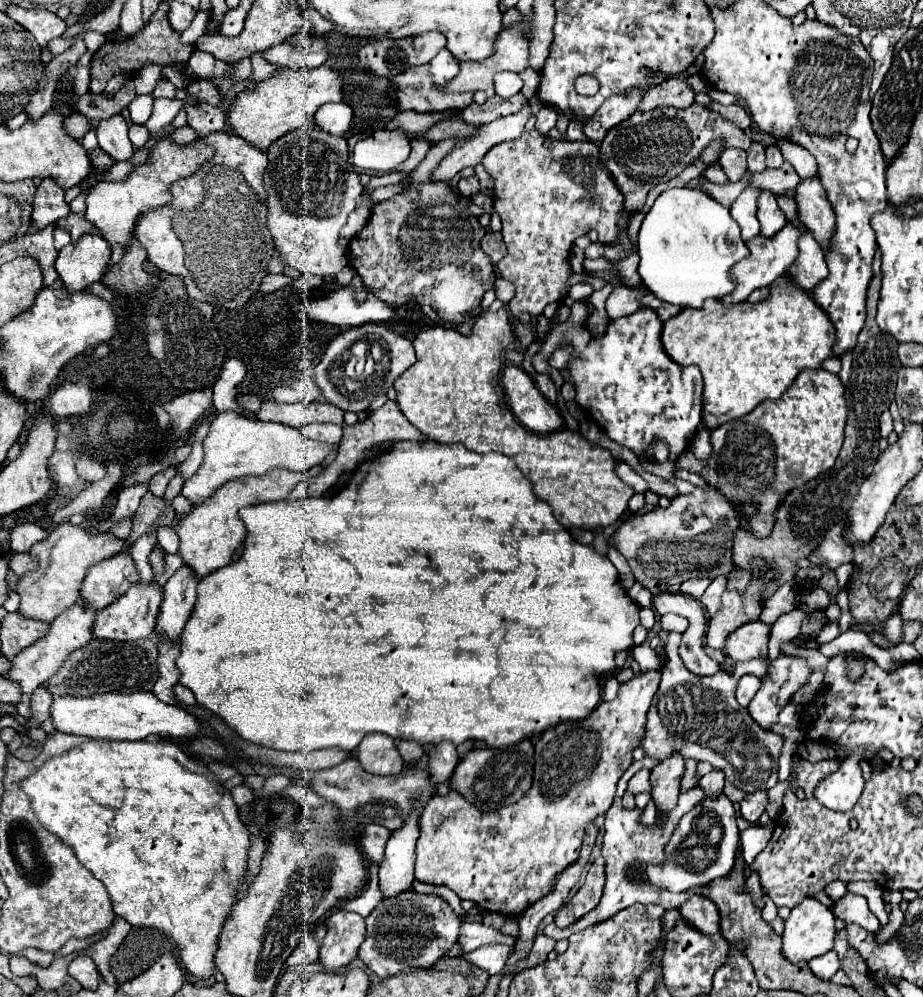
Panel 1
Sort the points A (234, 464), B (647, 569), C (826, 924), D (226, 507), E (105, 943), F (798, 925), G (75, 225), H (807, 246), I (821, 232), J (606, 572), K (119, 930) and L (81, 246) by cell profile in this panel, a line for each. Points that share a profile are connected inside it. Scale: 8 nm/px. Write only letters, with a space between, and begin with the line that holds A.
A
B
C F
D
E K
G
H
I
J
L

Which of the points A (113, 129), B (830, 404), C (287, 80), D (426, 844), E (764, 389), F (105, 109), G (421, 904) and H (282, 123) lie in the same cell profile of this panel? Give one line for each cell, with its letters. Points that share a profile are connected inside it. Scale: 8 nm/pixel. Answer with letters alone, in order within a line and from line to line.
A
B
C H
D
E
F
G

